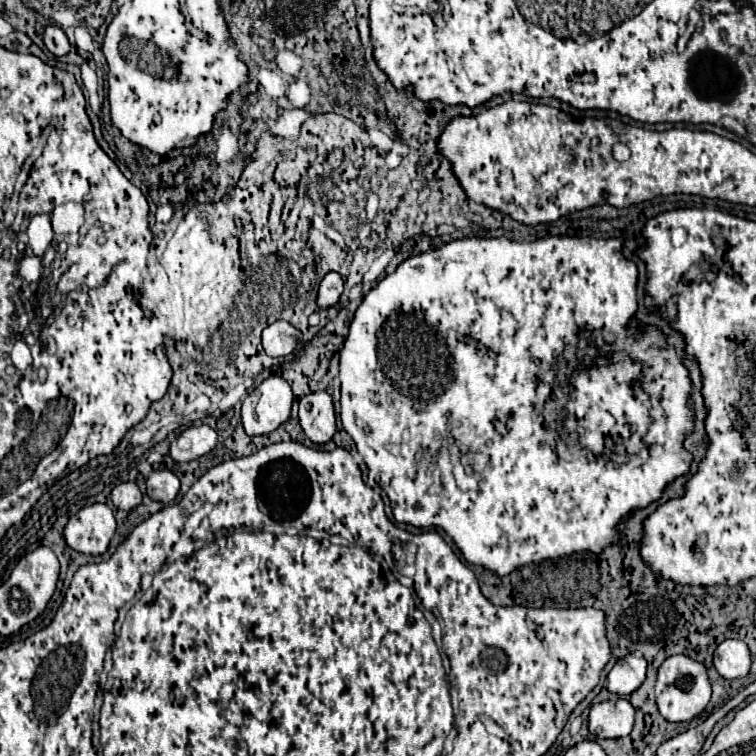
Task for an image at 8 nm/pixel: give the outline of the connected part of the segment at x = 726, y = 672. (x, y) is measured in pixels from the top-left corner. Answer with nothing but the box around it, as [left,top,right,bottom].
[714,640,750,680]

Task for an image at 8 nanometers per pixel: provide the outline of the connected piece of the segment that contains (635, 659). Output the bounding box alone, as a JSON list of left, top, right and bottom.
[606,654,648,696]

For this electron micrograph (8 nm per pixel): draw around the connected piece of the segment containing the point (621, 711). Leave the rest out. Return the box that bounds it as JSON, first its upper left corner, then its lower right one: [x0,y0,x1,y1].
[588,700,634,738]

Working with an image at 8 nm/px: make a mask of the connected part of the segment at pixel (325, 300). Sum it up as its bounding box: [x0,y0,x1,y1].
[318,272,342,308]

